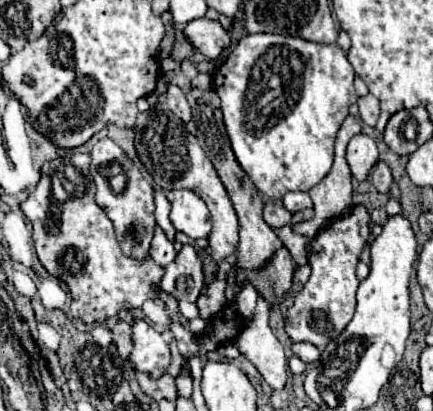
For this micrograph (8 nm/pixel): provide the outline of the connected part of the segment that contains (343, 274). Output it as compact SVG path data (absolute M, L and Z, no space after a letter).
M356 206L350 216L340 216L326 230L316 234L310 252L312 274L302 290L294 296L294 304L286 312L284 330L294 342L310 342L324 350L348 326L354 312L354 294L360 284L356 278L356 262L368 242L368 212Z

